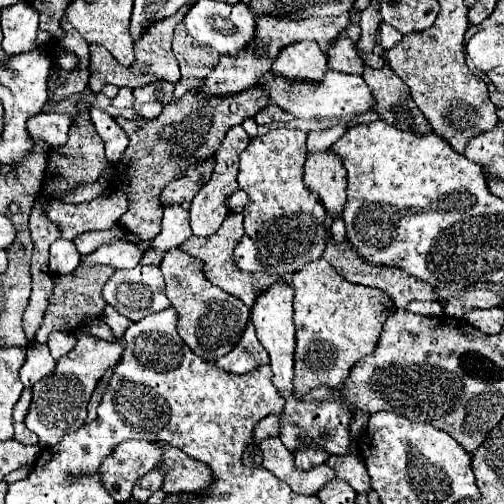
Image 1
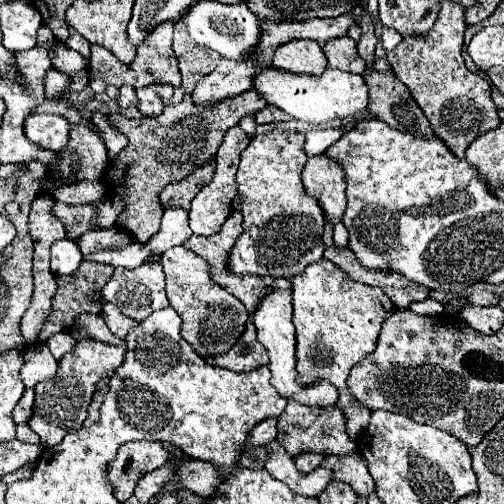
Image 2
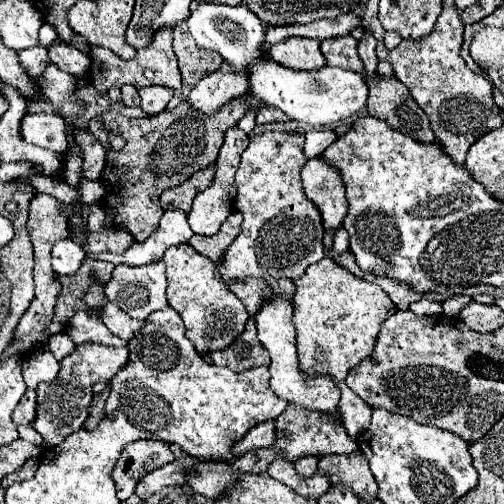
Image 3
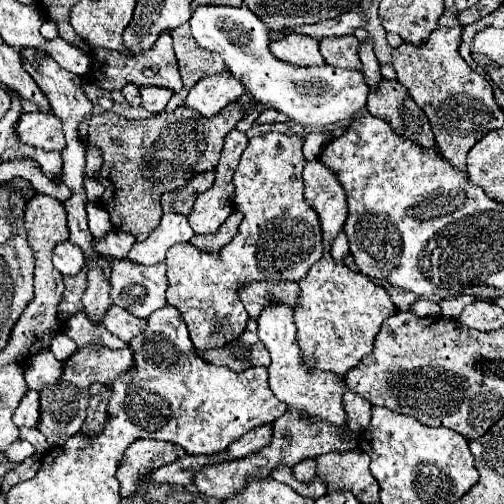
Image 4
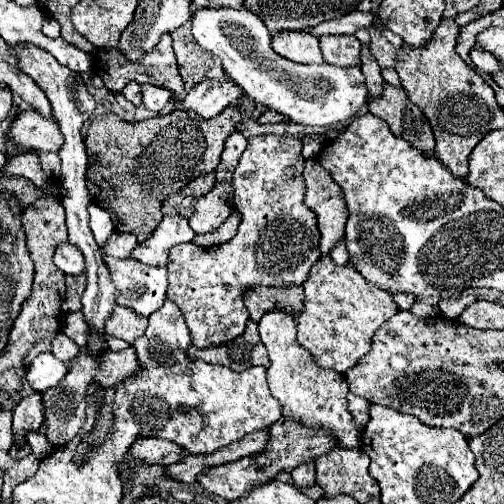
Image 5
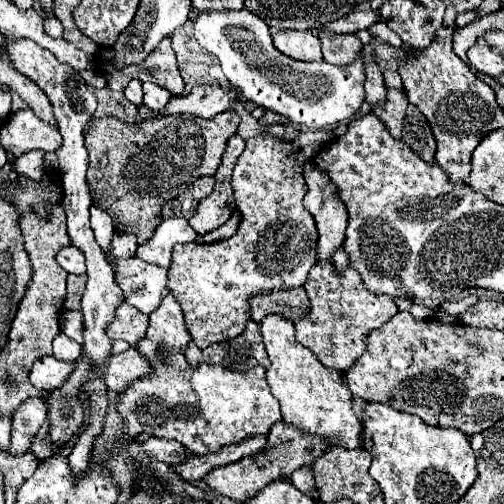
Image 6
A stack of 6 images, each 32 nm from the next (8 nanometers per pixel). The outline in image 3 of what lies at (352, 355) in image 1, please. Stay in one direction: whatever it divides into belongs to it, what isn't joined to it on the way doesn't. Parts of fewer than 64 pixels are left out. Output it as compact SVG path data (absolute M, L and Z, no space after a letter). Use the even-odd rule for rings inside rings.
M322 258L320 262L306 268L304 276L294 280L296 292L292 298L294 304L294 326L298 340L298 364L304 376L332 376L334 384L340 388L340 410L348 436L356 436L368 430L372 408L350 392L346 386L346 376L350 368L362 362L372 354L376 336L382 322L396 312L396 306L388 294L376 284L368 284L356 276L350 276L334 260ZM312 362L312 364L310 364ZM350 416L350 418L346 418Z

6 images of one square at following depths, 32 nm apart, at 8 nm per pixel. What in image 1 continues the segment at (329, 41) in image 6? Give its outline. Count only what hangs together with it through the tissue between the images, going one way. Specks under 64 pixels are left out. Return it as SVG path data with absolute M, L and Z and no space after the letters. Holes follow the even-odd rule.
M340 36L332 40L326 48L328 56L328 68L338 70L344 74L362 74L364 72L364 62L356 50L356 44L348 36Z

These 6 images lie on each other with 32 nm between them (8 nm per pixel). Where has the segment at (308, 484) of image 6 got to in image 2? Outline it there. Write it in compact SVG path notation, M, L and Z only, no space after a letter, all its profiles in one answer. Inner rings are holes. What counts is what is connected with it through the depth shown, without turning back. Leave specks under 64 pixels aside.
M302 452L300 456L294 458L296 460L296 468L300 468L300 472L312 472L316 466L322 464L324 454L316 454L316 452Z

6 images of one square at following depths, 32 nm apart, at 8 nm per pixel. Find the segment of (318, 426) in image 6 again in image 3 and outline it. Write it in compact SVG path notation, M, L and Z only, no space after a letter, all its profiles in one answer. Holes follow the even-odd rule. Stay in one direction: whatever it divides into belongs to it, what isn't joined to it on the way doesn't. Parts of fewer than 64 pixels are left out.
M276 296L262 304L262 308L256 312L256 328L258 328L258 340L270 354L270 386L274 392L292 404L318 410L322 414L336 414L338 412L338 400L340 390L328 376L314 376L310 380L304 380L306 376L298 370L298 356L296 356L296 329L292 322L293 305L290 298Z

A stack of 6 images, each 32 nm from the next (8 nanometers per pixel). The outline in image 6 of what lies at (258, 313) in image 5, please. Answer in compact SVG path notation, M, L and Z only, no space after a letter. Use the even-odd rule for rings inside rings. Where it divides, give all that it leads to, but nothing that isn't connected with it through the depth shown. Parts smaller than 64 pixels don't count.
M290 288L284 292L262 292L260 296L252 296L250 314L254 322L262 322L268 314L282 314L296 322L308 312L308 296L304 288Z

